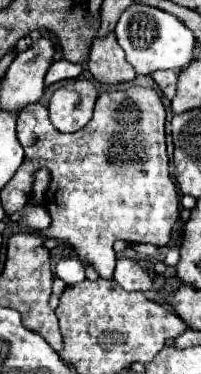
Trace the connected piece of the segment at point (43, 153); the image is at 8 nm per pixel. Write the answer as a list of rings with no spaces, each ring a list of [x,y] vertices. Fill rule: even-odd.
[[[130,86],[126,90],[110,90],[110,92],[102,92],[100,98],[96,100],[96,110],[92,120],[88,122],[88,126],[80,128],[78,132],[72,134],[64,134],[58,132],[50,118],[48,118],[48,108],[42,106],[40,102],[28,104],[20,114],[18,114],[18,140],[22,144],[24,150],[28,150],[28,158],[36,158],[36,162],[44,162],[50,164],[52,162],[52,238],[62,240],[66,244],[70,244],[78,258],[90,266],[94,266],[94,270],[100,274],[100,278],[110,280],[116,265],[116,252],[114,252],[114,242],[116,240],[128,240],[128,242],[148,242],[148,244],[156,244],[156,246],[164,246],[170,240],[170,232],[172,226],[178,218],[178,190],[174,186],[174,182],[170,180],[168,174],[168,156],[166,156],[166,142],[164,142],[164,120],[166,120],[166,112],[164,112],[164,104],[160,100],[160,96],[156,94],[156,90],[152,88],[144,88],[144,86]]]

